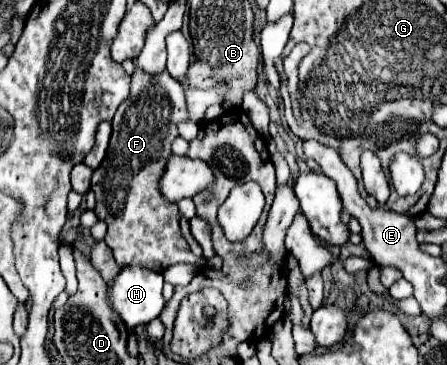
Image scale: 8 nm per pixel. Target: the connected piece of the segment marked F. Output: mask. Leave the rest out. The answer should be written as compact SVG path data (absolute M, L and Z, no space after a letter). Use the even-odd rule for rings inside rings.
M136 69L130 97L118 107L112 119L110 149L104 163L92 175L92 191L96 193L94 213L108 225L104 241L114 251L120 267L140 265L164 271L174 263L200 265L180 233L178 205L164 199L158 187L168 155L172 155L172 141L178 137L178 123L186 119L184 87L168 71L152 77Z

